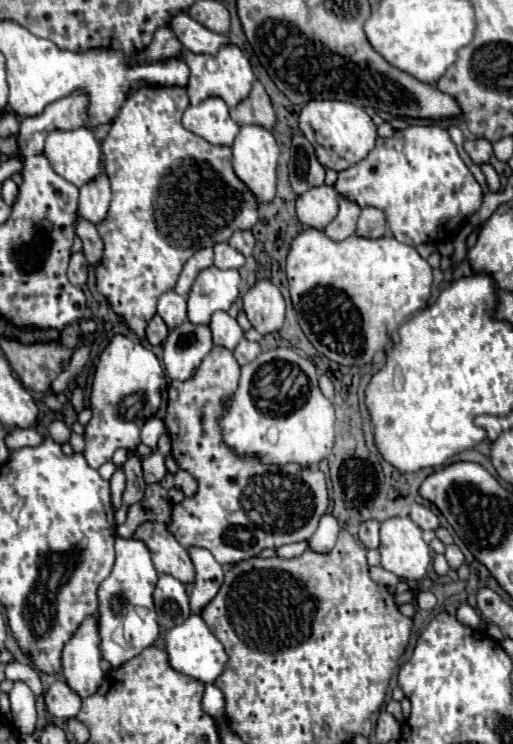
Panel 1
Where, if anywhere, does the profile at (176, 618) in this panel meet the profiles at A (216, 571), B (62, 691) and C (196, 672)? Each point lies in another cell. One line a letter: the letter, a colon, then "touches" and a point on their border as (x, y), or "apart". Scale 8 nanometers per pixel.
A: touches (188, 600)
B: apart
C: touches (180, 622)

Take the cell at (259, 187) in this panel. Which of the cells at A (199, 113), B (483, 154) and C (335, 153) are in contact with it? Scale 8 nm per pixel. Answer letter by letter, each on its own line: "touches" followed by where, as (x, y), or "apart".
A: touches (235, 136)
B: apart
C: apart

